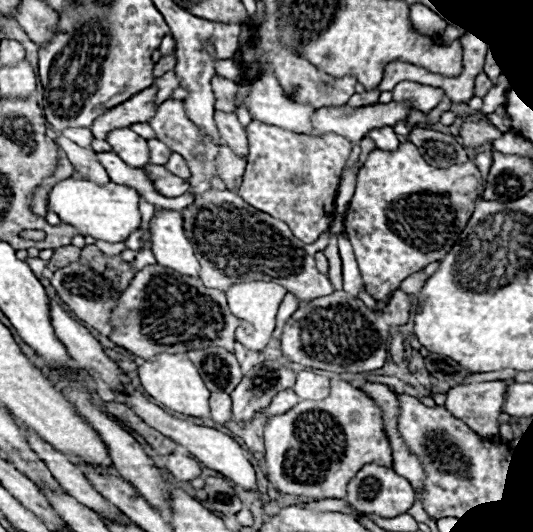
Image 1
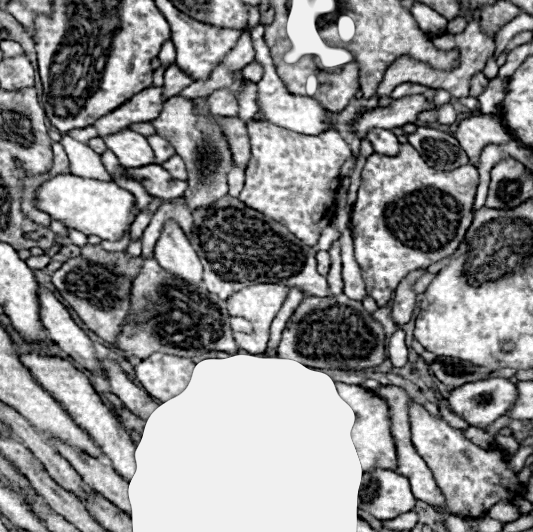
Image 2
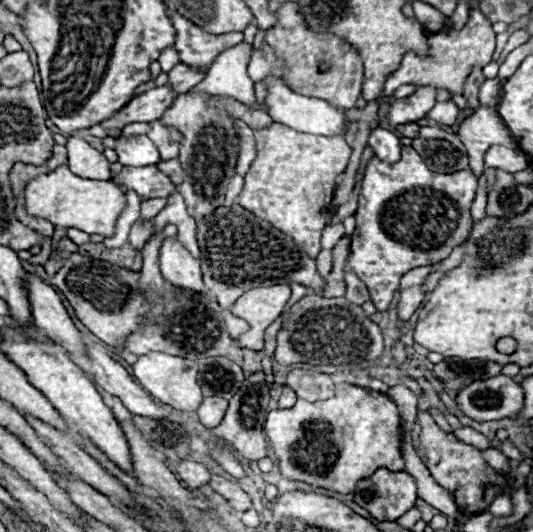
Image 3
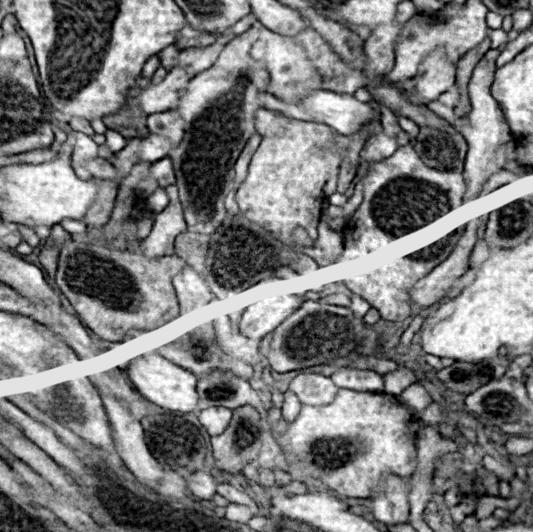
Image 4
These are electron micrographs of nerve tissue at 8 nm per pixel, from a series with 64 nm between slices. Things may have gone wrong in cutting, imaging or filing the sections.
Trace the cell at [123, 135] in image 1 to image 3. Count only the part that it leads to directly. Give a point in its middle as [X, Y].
[139, 151]

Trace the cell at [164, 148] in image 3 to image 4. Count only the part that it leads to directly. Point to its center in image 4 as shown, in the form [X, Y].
[172, 125]

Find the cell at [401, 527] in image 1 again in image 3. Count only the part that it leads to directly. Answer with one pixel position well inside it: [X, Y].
[413, 516]

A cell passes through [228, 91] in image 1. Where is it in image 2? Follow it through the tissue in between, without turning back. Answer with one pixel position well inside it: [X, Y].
[222, 103]

